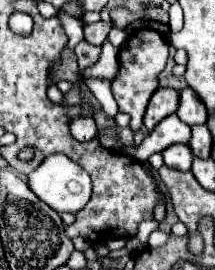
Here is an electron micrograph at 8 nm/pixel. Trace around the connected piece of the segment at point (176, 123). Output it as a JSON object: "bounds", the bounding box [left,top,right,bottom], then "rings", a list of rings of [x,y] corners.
{"bounds":[122,115,190,163],"rings":[[[172,115],[160,121],[160,125],[156,125],[156,129],[144,139],[140,147],[124,147],[122,151],[134,157],[136,161],[144,163],[152,153],[160,153],[174,143],[188,143],[188,141],[190,141],[190,127],[184,125],[178,119],[178,115]]]}

